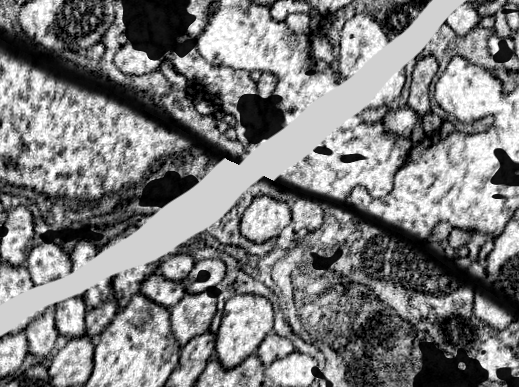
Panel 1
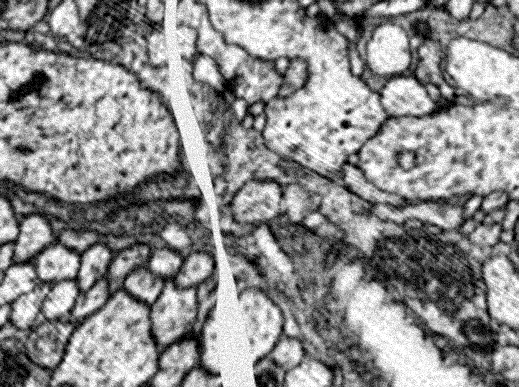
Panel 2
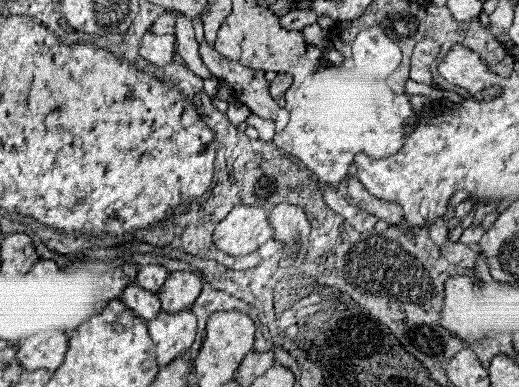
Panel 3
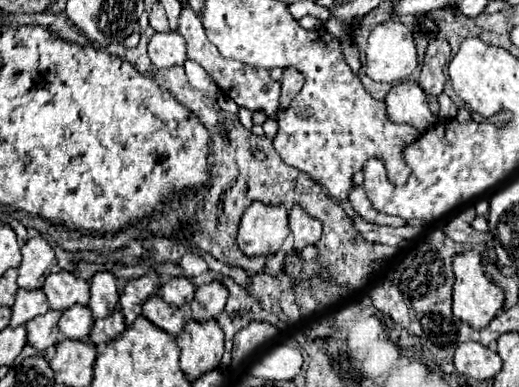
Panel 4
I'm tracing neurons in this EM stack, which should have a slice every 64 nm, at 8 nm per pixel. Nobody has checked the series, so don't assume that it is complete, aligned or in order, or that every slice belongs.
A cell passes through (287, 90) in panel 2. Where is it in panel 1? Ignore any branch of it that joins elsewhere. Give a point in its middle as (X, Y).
(267, 85)

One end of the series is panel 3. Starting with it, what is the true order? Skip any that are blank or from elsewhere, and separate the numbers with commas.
3, 1, 4, 2

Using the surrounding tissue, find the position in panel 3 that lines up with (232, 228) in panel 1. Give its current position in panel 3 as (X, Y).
(209, 235)

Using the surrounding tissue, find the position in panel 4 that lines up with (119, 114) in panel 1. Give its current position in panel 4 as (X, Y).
(124, 157)

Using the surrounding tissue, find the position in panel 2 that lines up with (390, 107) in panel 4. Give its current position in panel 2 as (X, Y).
(389, 100)

